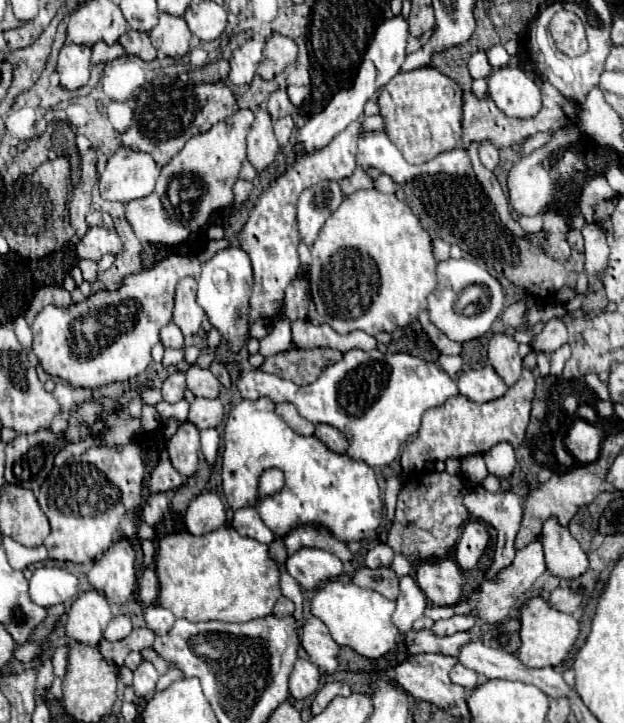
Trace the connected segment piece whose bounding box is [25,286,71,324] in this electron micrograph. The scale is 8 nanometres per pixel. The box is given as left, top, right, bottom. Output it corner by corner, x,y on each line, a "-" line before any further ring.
45,286
39,288
39,292
33,296
33,300
29,302
29,308
25,312
25,320
27,324
33,324
35,314
47,306
47,304
55,304
55,306
69,306
71,304
71,294
63,288
63,286

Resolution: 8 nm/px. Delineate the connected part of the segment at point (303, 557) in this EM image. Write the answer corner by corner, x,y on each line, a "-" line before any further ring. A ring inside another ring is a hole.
303,546
287,558
287,572
307,590
315,590
323,580
337,578
343,572
341,560
325,550

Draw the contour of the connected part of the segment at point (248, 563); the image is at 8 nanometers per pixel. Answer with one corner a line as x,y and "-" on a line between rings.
223,526
201,538
189,536
189,532
163,536
157,542
155,564
159,604
189,622
249,622
273,614
281,598
281,566
269,556
269,548
241,536
231,526

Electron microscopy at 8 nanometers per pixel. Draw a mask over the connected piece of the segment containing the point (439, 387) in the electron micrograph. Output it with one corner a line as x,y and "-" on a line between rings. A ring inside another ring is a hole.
349,350
343,354
341,362
325,368
323,374
307,386
297,386
259,368
241,372
235,386
245,400
269,396
273,404
293,402
305,420
329,424
341,432
345,430
349,440
347,456
351,460
363,460
371,468
389,466
397,458
401,446
417,432
423,412
459,394
455,380
433,362
425,362
407,352
381,354
379,350

